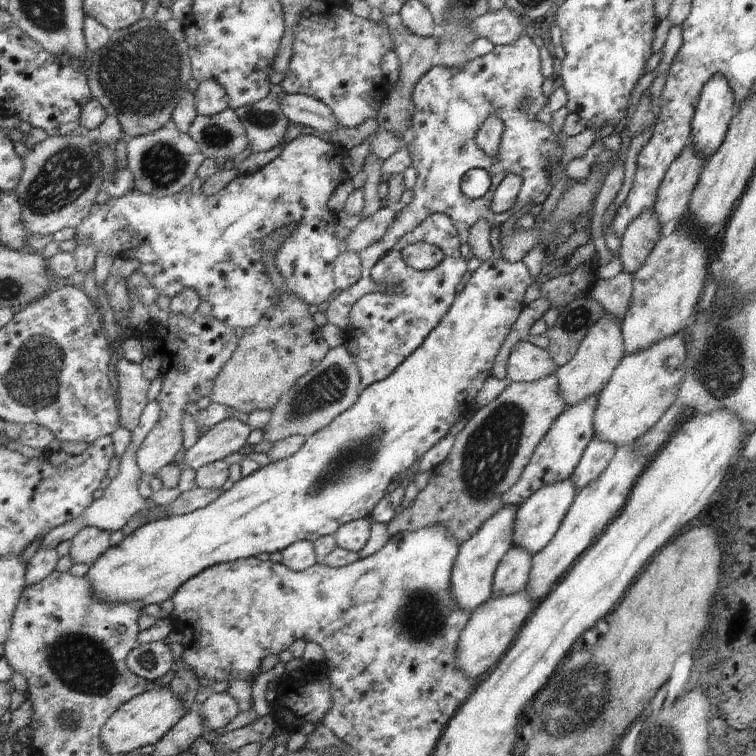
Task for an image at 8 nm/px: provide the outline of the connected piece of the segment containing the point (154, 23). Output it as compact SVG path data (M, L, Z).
M143 18L132 27L112 33L111 40L99 52L91 54L86 71L93 96L103 104L109 115L119 120L129 138L151 134L173 123L175 108L188 91L187 84L192 78L192 62L184 25L182 20L159 22L155 18Z

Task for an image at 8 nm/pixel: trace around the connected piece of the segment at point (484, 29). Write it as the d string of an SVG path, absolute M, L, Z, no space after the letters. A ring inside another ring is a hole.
M508 8L489 11L471 23L477 36L486 38L495 46L515 44L527 31L525 27L528 27L527 19L522 22L521 16Z

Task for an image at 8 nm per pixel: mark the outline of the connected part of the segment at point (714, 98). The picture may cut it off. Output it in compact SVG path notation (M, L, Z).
M714 74L711 76L711 80L707 80L707 84L701 89L693 116L689 120L689 146L693 148L693 152L701 160L705 161L709 156L713 156L717 152L717 148L723 144L729 120L735 114L736 109L734 108L733 96L731 96L727 80L720 74Z

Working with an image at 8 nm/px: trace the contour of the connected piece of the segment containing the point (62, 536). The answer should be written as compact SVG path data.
M156 400L151 401L147 405L147 408L145 408L143 416L140 418L139 426L131 433L130 445L126 448L122 456L118 475L110 480L108 487L103 490L103 496L100 499L96 499L89 507L89 510L83 512L83 516L79 516L77 520L71 520L71 522L65 524L65 526L55 528L55 530L52 530L47 536L44 536L38 550L43 550L43 548L57 548L61 542L75 538L85 527L99 527L106 531L121 530L139 510L148 509L151 504L150 498L143 498L143 496L139 494L139 482L141 482L143 474L141 474L142 470L139 468L137 462L137 453L143 441L159 422L159 418L161 418L161 406L159 406L159 402Z

